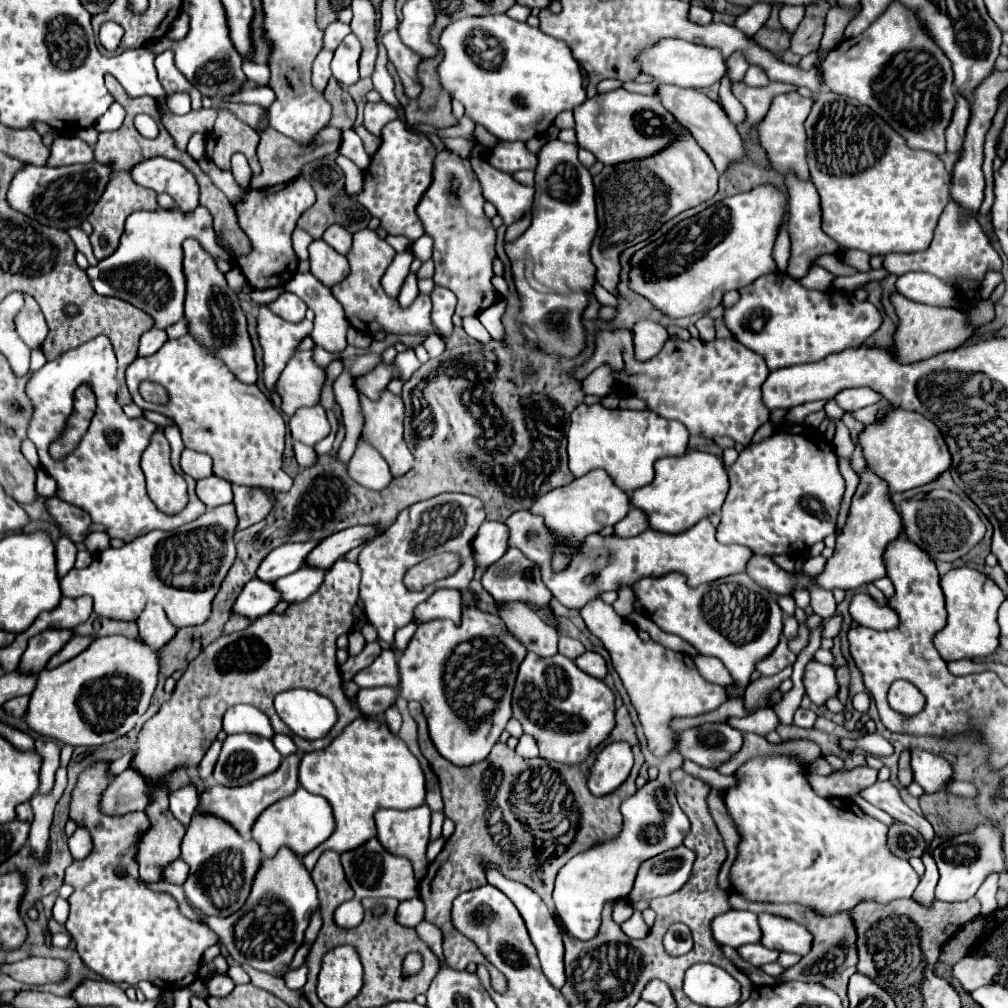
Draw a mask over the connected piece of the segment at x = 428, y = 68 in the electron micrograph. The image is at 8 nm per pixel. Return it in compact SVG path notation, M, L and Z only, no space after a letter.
M424 59L420 63L420 83L424 85L424 93L412 101L404 97L404 89L400 85L399 76L394 65L387 63L387 69L393 80L396 81L396 97L402 103L404 111L408 113L408 123L428 123L434 127L452 127L456 125L456 117L452 115L452 97L446 89L440 85L438 77L438 65L440 59Z

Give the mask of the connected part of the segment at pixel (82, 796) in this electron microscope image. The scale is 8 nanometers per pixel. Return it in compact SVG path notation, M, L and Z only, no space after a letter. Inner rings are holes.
M98 759L88 765L72 789L70 819L88 829L92 851L86 859L74 861L66 869L64 881L74 887L70 895L70 917L66 931L76 941L76 951L84 965L112 983L136 985L146 979L160 991L176 991L188 987L202 965L202 953L216 943L216 935L206 923L186 919L178 903L168 893L156 893L146 887L138 875L138 839L150 829L144 811L126 815L106 815L100 811L100 797L112 783L108 771L110 761Z

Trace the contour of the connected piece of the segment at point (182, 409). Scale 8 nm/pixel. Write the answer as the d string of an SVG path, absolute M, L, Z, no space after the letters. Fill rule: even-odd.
M184 335L166 341L154 355L138 357L126 369L126 385L136 405L178 421L185 447L208 453L214 459L214 475L236 485L264 487L276 495L292 487L292 479L282 471L284 421L280 411L256 385L238 381L224 361L204 349L194 337ZM146 379L168 389L168 405L152 405L140 397L138 385Z

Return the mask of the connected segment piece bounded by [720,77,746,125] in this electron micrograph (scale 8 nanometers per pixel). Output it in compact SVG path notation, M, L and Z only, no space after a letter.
M724 77L724 81L720 81L720 101L724 111L728 113L728 117L736 123L742 125L746 121L746 109L742 107L742 103L732 95L730 91L730 79Z

